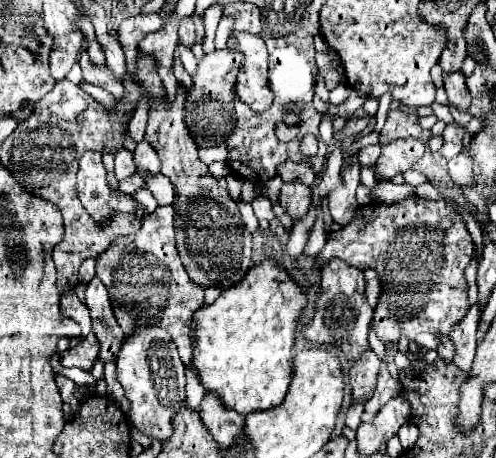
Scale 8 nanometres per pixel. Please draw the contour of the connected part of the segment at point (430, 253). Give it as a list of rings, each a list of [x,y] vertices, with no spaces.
[[[408,195],[408,197],[406,197],[402,203],[398,203],[398,205],[382,205],[382,203],[360,205],[360,207],[356,209],[356,215],[352,217],[352,221],[350,221],[346,227],[342,227],[342,229],[336,231],[334,235],[328,235],[326,247],[324,247],[324,249],[316,255],[316,259],[314,259],[314,269],[322,269],[322,265],[328,263],[328,261],[332,261],[332,259],[342,259],[344,263],[354,265],[354,267],[358,267],[360,271],[364,271],[364,269],[374,269],[374,271],[378,273],[378,277],[380,277],[380,287],[382,287],[382,291],[380,291],[380,299],[378,299],[378,303],[376,303],[376,307],[374,307],[372,329],[374,329],[374,333],[380,337],[380,341],[382,341],[384,345],[392,347],[392,345],[398,345],[402,333],[406,333],[406,337],[408,337],[410,341],[414,341],[416,335],[422,333],[422,331],[448,335],[450,329],[452,329],[458,321],[464,319],[464,315],[468,313],[468,293],[466,293],[464,269],[466,269],[466,265],[470,263],[472,257],[474,257],[474,243],[472,243],[470,233],[468,233],[468,229],[466,229],[466,221],[462,219],[462,215],[460,215],[458,211],[450,211],[450,203],[446,203],[444,199],[434,201],[434,199],[422,199],[422,197],[418,197],[418,195]]]

